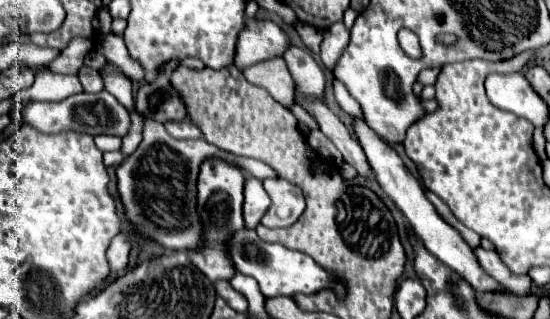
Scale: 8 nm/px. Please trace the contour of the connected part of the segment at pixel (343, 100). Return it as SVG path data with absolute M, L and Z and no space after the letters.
M336 79L332 81L332 85L334 85L334 97L336 97L336 103L338 103L348 115L352 115L352 117L364 121L362 109L360 109L360 105L358 105L358 101L348 93L348 89L346 89L342 83L338 83Z

